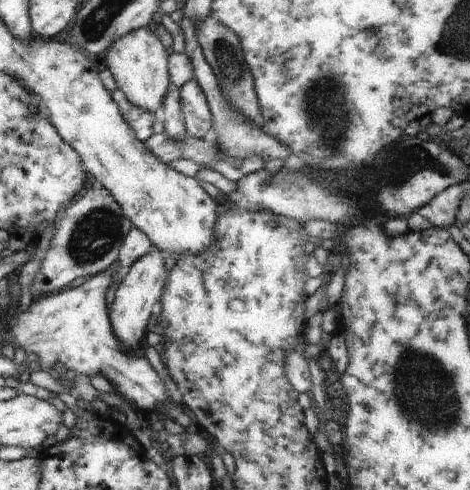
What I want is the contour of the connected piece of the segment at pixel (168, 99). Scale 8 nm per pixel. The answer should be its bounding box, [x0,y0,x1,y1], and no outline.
[159,83,187,141]

